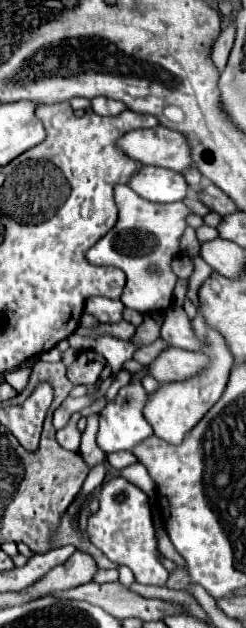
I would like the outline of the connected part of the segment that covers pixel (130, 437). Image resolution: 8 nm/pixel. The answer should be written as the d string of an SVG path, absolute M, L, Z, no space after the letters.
M139 382L123 386L117 396L103 408L103 412L99 414L99 432L97 432L97 446L105 452L119 452L119 450L133 450L135 444L139 444L141 440L145 440L147 436L153 434L153 428L149 426L149 422L143 418L143 406L147 402L149 394L143 390L143 386Z

